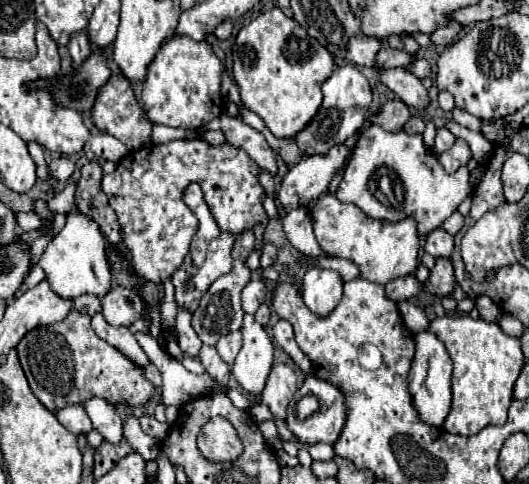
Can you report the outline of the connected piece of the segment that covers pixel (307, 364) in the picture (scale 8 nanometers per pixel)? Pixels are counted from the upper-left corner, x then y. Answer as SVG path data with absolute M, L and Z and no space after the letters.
M279 319L277 325L273 327L273 337L277 341L277 345L281 345L281 349L295 361L295 365L303 371L303 373L311 373L311 361L309 357L299 349L295 337L293 337L293 327L289 321Z

